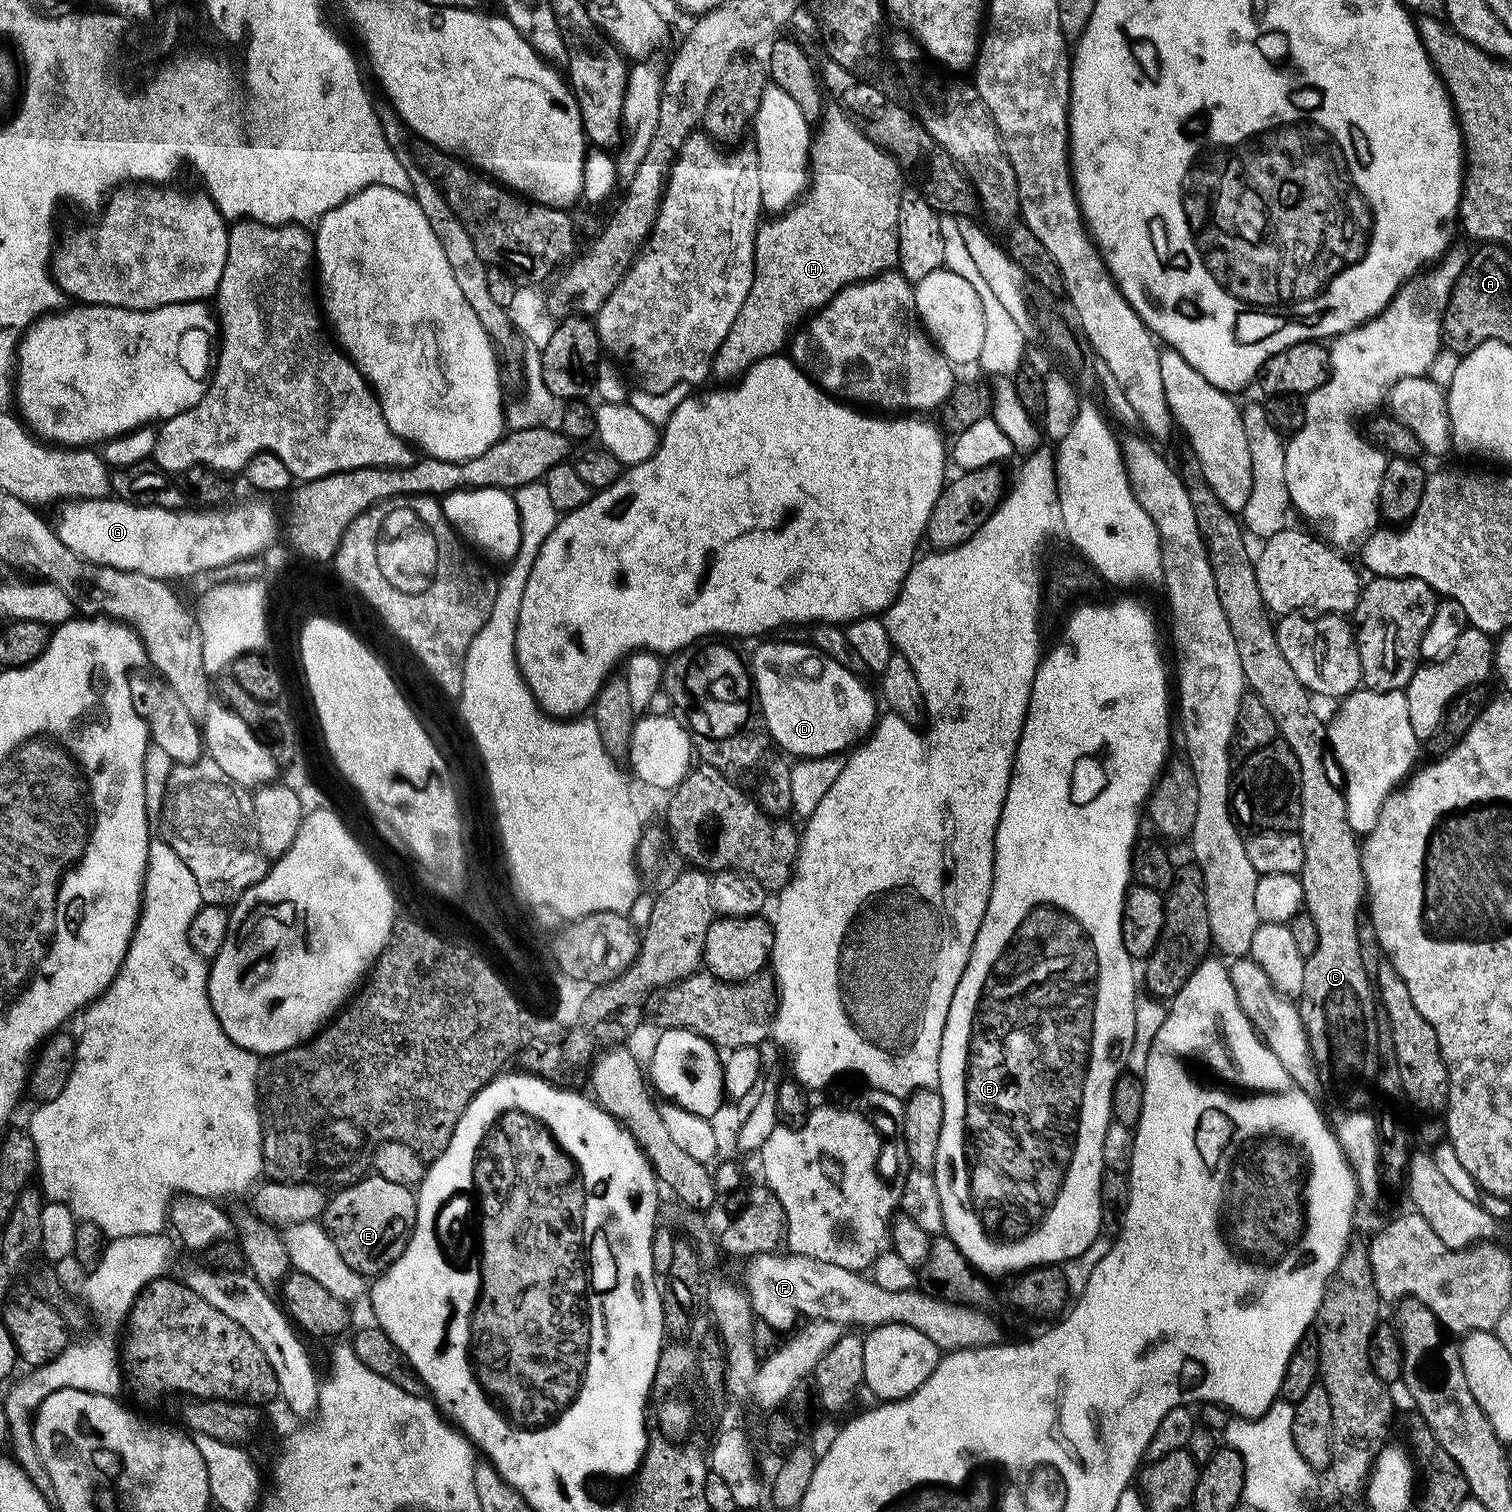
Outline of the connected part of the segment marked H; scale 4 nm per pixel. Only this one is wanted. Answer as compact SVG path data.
M839 106L825 107L823 116L814 132L810 153L810 179L807 188L804 190L804 195L791 208L768 218L772 220L765 219L756 229L754 282L750 286L750 294L746 294L746 302L742 302L742 310L738 310L738 318L734 318L734 326L730 326L730 334L726 334L726 342L722 342L718 354L712 360L712 376L715 379L728 380L724 382L739 381L752 364L757 364L758 361L764 360L768 356L783 353L797 325L809 314L815 313L825 304L830 303L843 288L848 288L851 284L858 284L861 280L870 280L874 276L879 276L881 272L895 269L899 262L899 206L905 189L906 177L904 171L900 169L899 162L890 153L882 151L877 144L870 142L866 138L866 134L862 134L860 127L851 120L843 108Z

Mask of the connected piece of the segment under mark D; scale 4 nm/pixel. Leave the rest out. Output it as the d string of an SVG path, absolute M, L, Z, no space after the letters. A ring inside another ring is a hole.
M768 640L753 650L750 671L758 711L764 718L769 737L775 746L777 744L785 748L780 750L789 757L824 757L847 753L853 746L859 745L876 726L877 697L872 697L871 690L859 680L861 677L857 673L820 652L811 643L779 644L776 640Z

